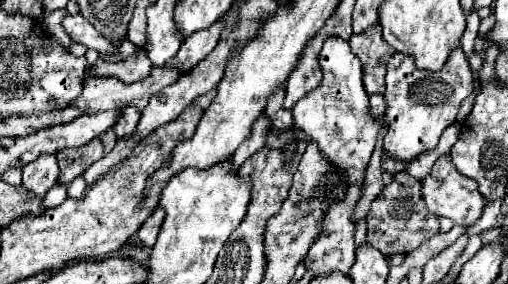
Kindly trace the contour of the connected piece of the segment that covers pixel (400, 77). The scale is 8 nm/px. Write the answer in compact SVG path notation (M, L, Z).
M461 47L453 51L439 73L415 69L411 57L395 53L387 63L385 83L387 89L383 97L387 109L383 117L387 119L387 133L383 137L383 151L395 161L415 161L421 153L435 149L441 133L455 123L463 99L473 93L473 73Z

